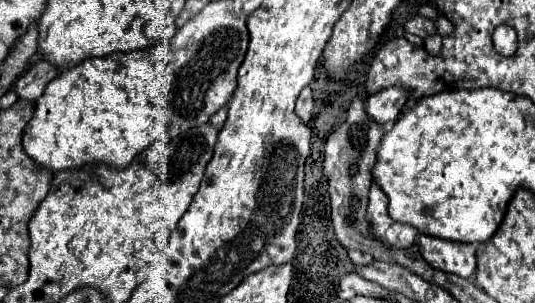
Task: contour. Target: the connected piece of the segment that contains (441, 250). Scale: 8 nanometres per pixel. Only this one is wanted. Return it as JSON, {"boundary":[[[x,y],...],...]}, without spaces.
{"boundary":[[[419,234],[419,248],[421,256],[437,270],[469,278],[477,268],[475,244],[459,244],[453,240]]]}

